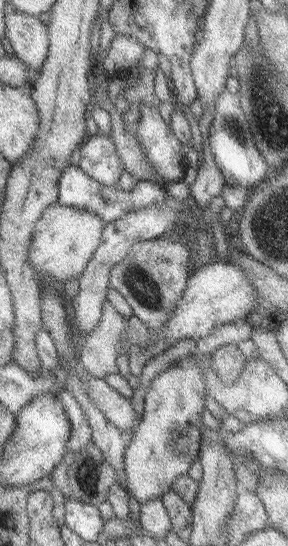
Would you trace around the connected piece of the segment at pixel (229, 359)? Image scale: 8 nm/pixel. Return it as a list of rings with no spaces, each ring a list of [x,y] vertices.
[[[236,344],[218,348],[211,354],[211,369],[223,384],[232,384],[239,379],[248,358]]]

